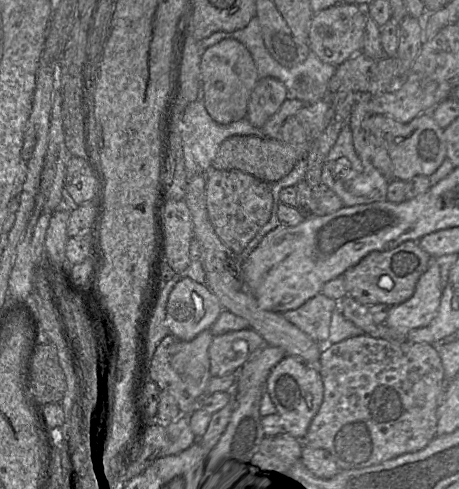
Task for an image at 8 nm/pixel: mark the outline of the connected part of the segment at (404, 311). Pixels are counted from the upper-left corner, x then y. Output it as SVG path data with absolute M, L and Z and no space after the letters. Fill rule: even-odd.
M432 257L426 271L419 277L412 296L399 305L389 307L387 327L413 330L427 326L440 305L442 286L438 257Z

